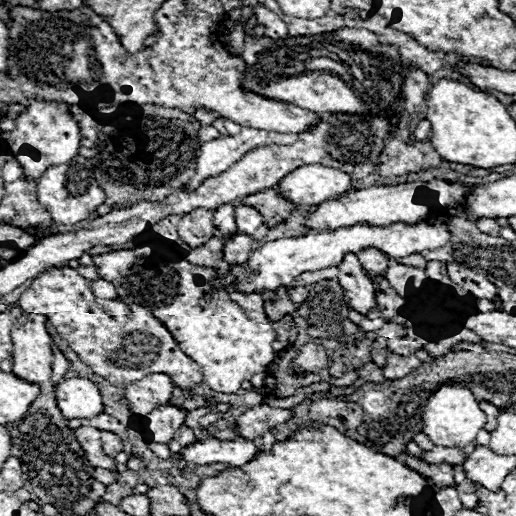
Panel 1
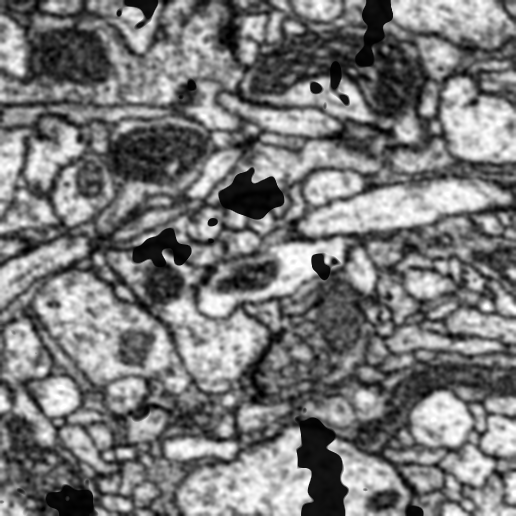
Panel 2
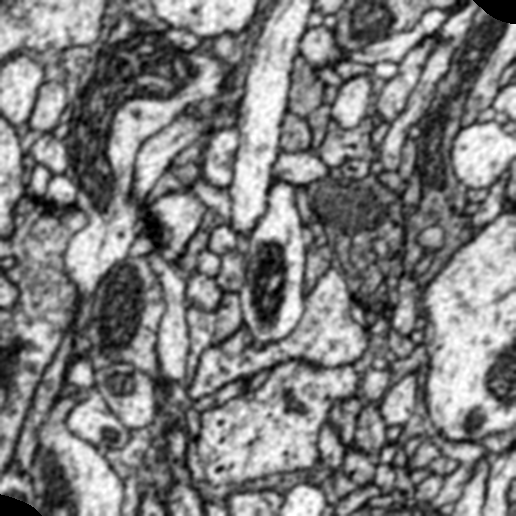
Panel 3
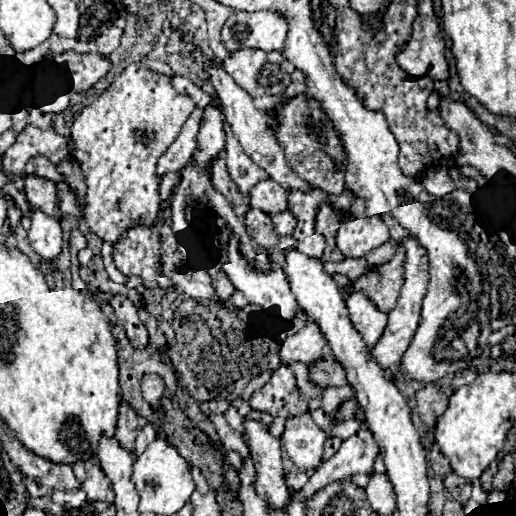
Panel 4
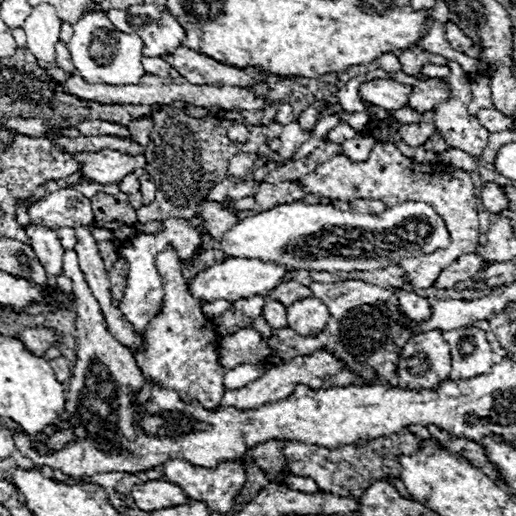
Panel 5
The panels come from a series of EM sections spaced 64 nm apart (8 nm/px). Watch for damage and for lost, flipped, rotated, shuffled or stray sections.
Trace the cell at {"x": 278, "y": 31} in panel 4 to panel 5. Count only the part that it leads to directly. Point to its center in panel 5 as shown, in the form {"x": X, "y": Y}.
{"x": 471, "y": 355}

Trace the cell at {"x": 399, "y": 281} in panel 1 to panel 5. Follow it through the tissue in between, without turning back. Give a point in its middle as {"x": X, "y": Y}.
{"x": 70, "y": 208}

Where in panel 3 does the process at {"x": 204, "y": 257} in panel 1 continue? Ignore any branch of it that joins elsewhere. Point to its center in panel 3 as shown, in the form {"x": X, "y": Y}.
{"x": 230, "y": 313}

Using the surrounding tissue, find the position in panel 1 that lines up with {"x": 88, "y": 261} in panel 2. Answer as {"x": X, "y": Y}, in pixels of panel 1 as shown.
{"x": 77, "y": 259}

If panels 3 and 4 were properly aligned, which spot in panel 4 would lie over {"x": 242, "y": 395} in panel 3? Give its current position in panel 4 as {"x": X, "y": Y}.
{"x": 170, "y": 146}

